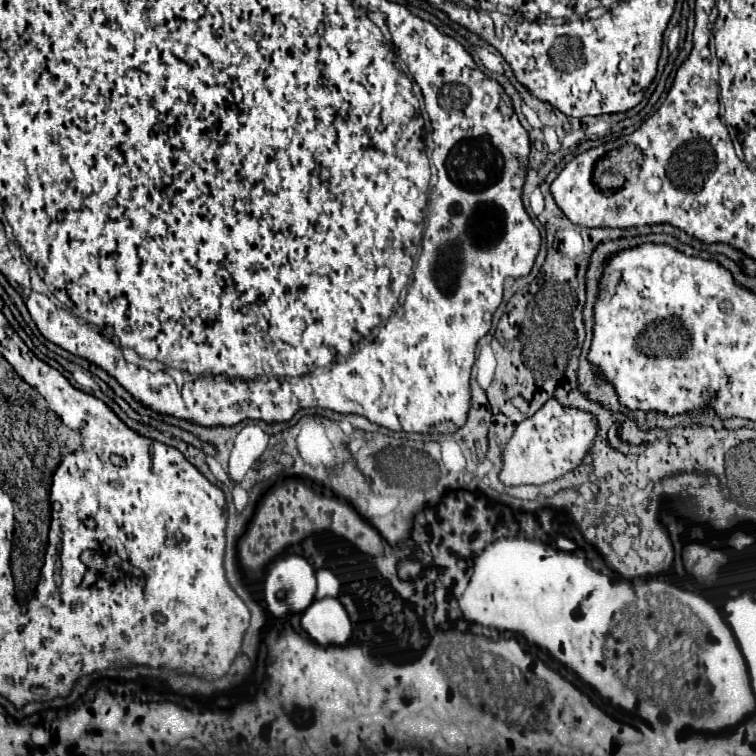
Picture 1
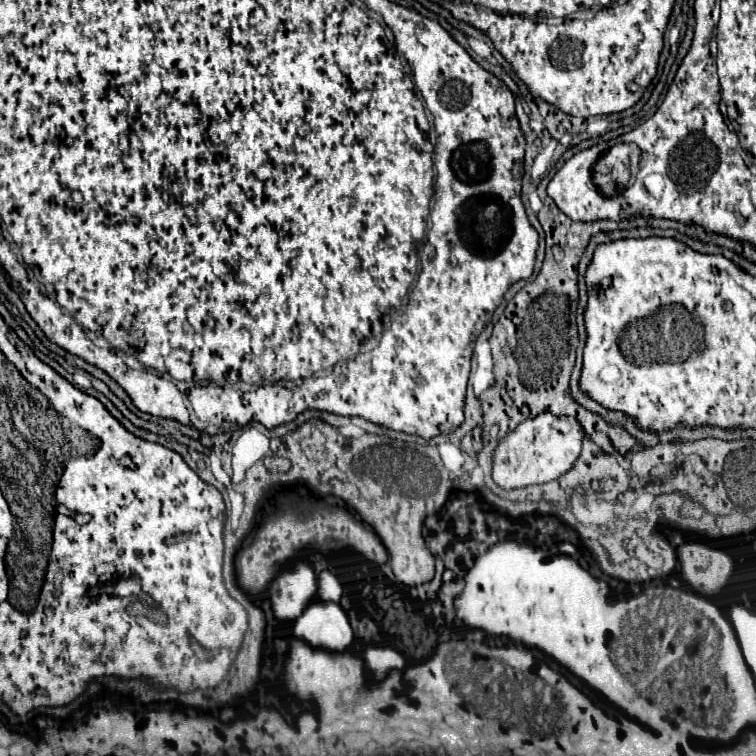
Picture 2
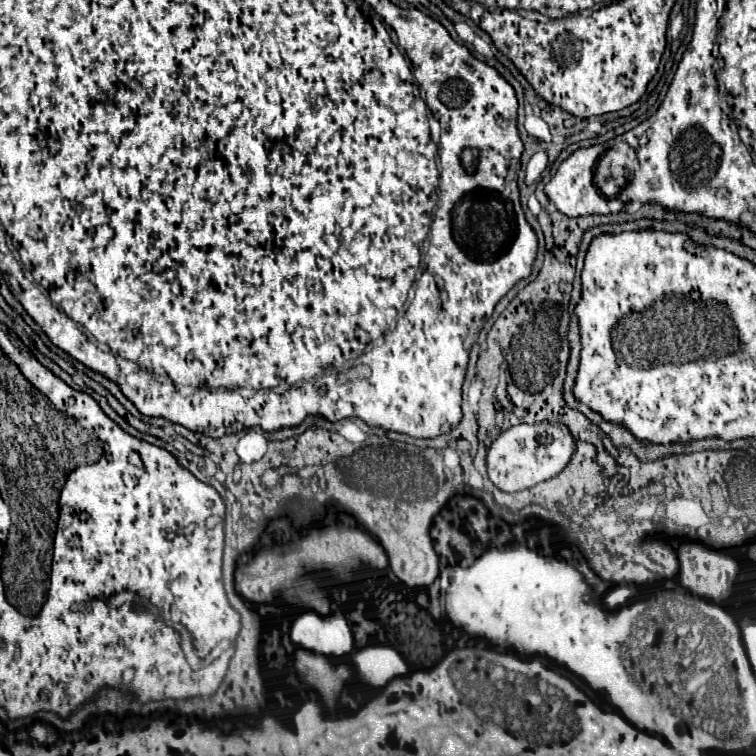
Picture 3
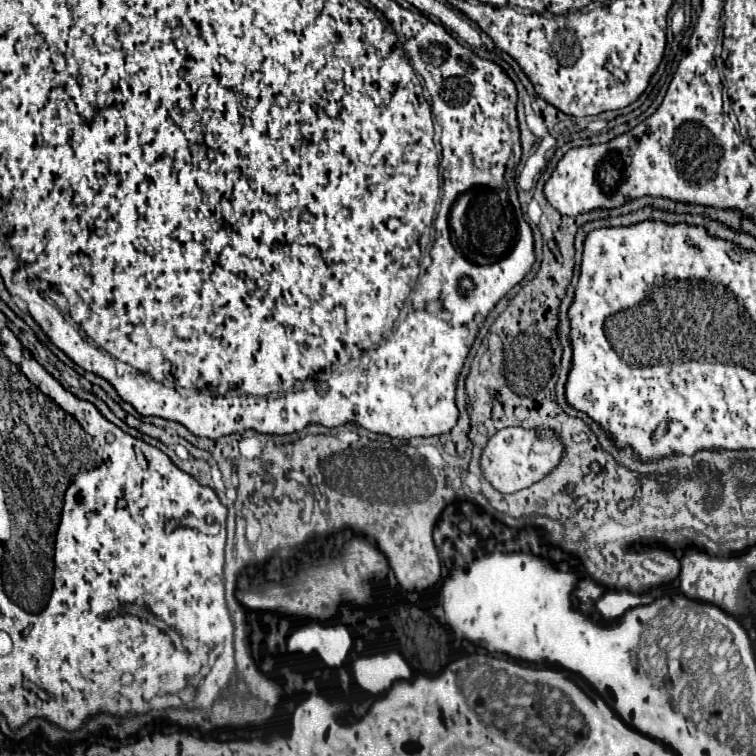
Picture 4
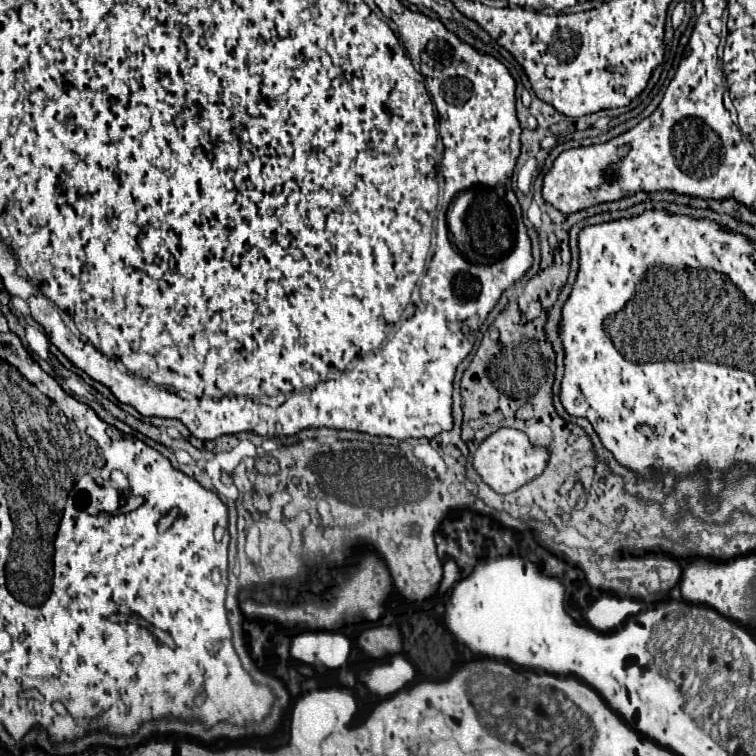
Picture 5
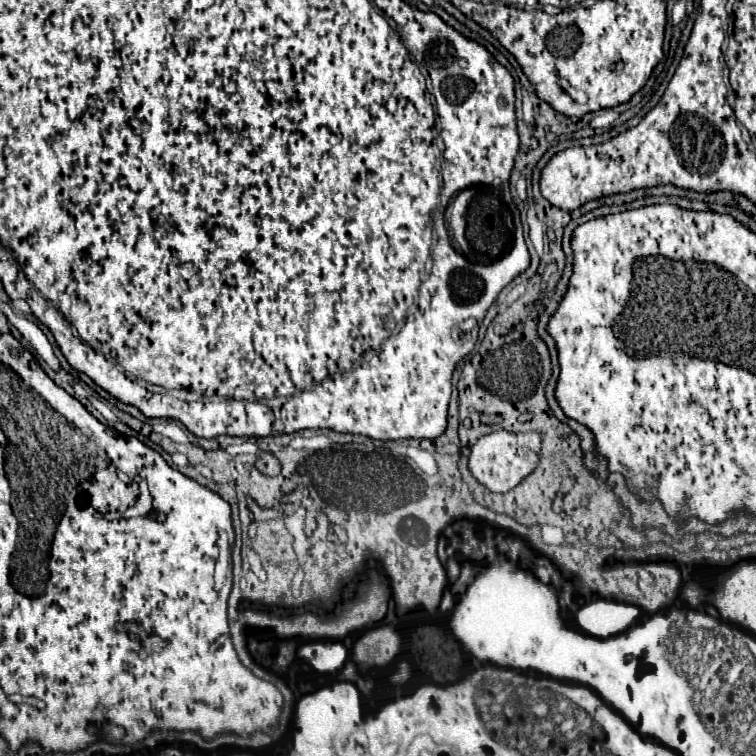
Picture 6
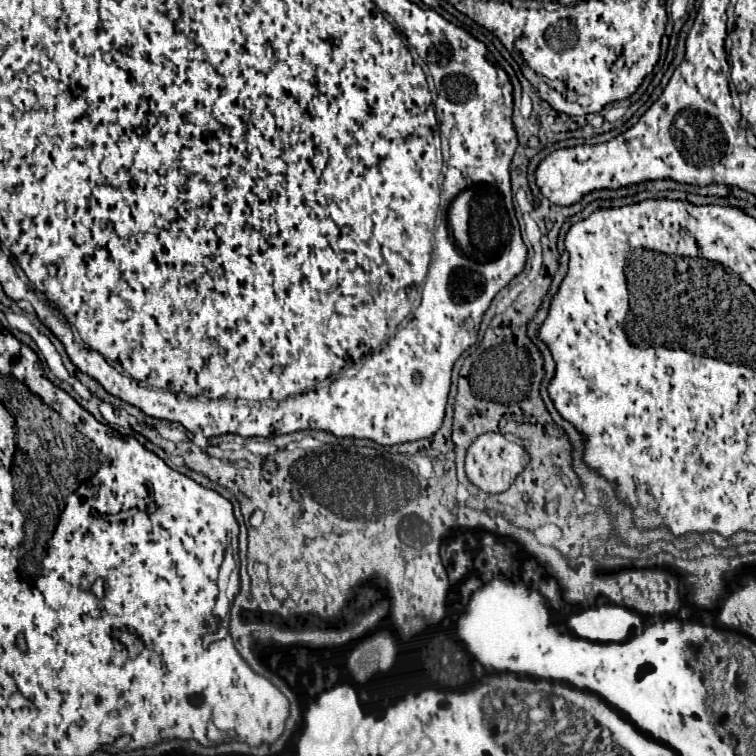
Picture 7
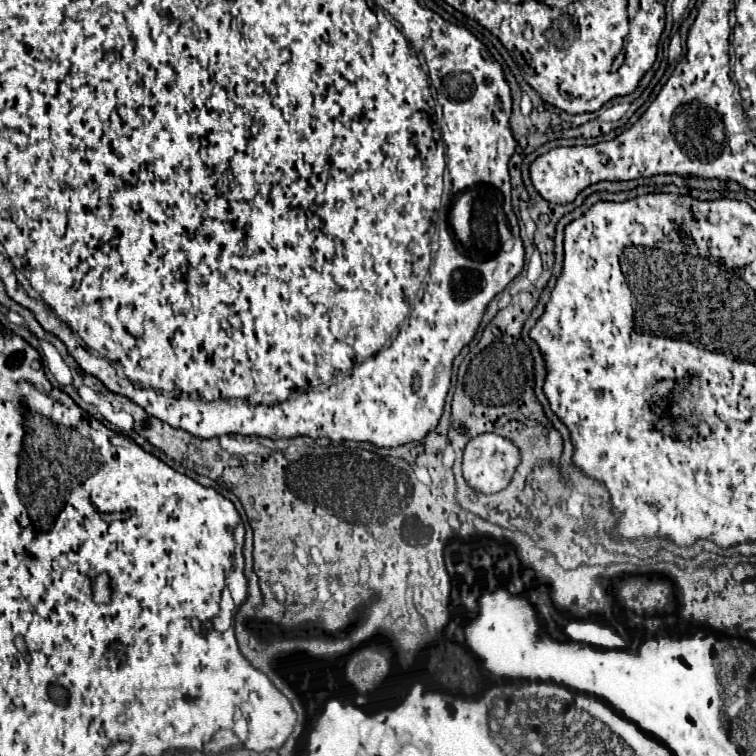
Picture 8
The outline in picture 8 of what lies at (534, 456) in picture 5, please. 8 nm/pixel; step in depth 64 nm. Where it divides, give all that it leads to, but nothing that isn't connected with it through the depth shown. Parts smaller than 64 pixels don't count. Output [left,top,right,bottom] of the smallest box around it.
[464,434,520,494]

